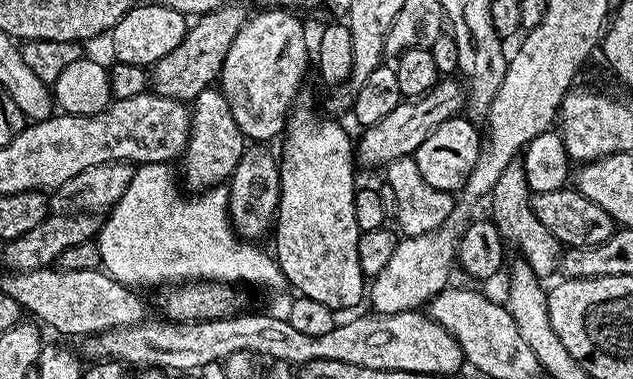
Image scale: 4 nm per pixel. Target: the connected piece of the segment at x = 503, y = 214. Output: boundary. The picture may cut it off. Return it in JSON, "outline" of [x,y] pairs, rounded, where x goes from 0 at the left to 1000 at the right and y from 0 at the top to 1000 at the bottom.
{"outline":[[[814,417],[804,430],[801,449],[788,459],[788,480],[782,480],[779,493],[776,578],[779,594],[791,609],[793,628],[823,662],[821,683],[836,697],[847,728],[863,734],[861,728],[870,726],[874,715],[877,720],[882,715],[889,646],[875,628],[870,607],[864,607],[864,596],[858,596],[858,586],[852,586],[852,575],[845,575],[845,559],[839,554],[836,530],[837,515],[828,420]]]}

